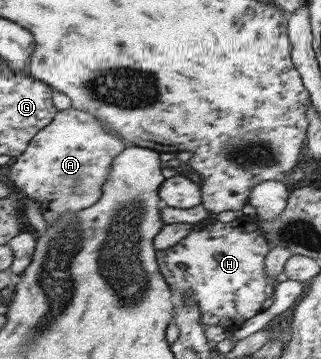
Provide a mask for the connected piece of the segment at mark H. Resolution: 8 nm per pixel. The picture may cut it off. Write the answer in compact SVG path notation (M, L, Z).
M242 217L238 224L210 224L191 232L182 242L167 250L159 250L159 266L177 294L193 295L205 325L221 326L231 333L238 331L246 320L264 312L263 302L272 298L277 281L266 272L266 258L272 246L266 240L265 231L259 226L259 218Z

